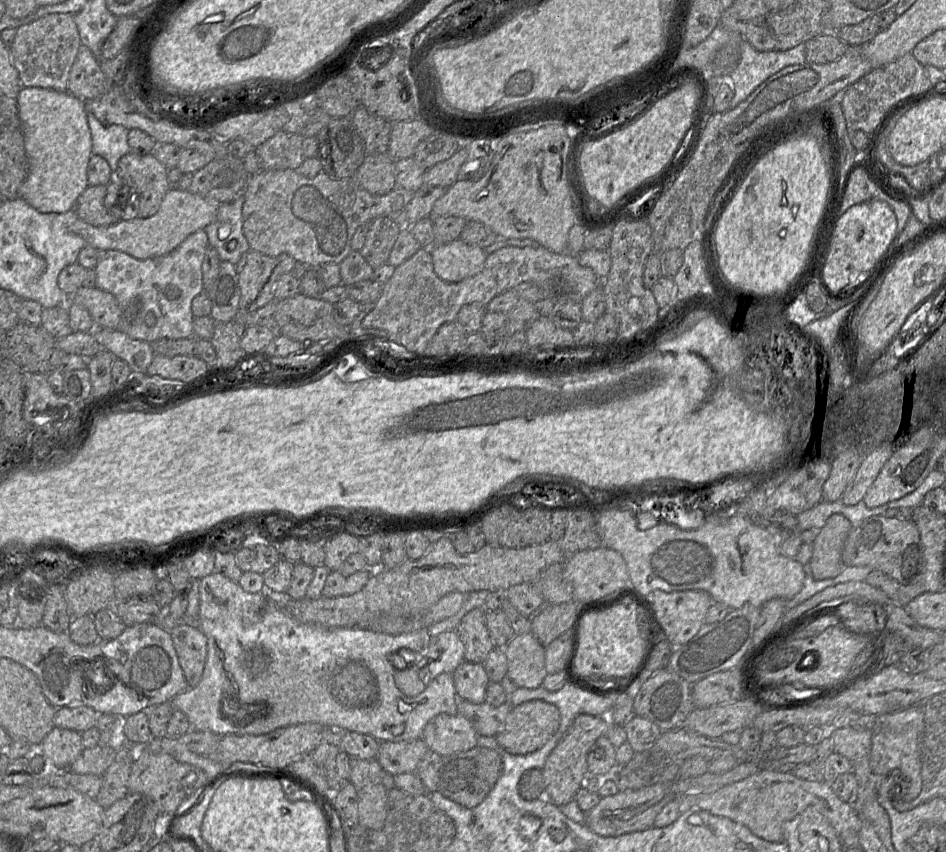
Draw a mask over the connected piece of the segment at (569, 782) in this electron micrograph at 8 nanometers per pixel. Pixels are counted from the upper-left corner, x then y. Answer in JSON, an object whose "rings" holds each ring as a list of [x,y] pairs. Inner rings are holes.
{"rings":[[[580,714],[567,729],[563,737],[548,755],[542,769],[545,796],[556,806],[567,804],[575,798],[588,776],[587,755],[594,742],[608,731],[611,725],[608,716]]]}

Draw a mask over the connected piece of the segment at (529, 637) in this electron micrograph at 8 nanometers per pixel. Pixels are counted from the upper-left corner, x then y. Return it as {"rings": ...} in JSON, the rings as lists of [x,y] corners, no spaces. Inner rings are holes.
{"rings":[[[533,633],[514,635],[503,649],[507,658],[507,677],[520,688],[542,686],[548,674],[545,667],[545,646]]]}

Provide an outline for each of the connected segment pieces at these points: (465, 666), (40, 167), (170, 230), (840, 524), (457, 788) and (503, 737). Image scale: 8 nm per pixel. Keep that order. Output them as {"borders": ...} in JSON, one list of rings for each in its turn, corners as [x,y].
{"borders":[[[[464,660],[452,675],[459,700],[485,702],[486,688],[490,680],[482,663]]],[[[22,87],[15,98],[28,159],[28,175],[19,189],[19,198],[41,213],[68,212],[89,186],[87,166],[92,140],[85,101],[68,91],[42,87]]],[[[172,189],[165,195],[159,210],[149,218],[118,221],[111,226],[92,226],[77,218],[68,230],[84,239],[87,245],[99,250],[117,250],[137,260],[166,255],[177,248],[189,235],[204,230],[217,219],[220,203],[188,190]]],[[[842,514],[831,515],[819,530],[814,542],[813,553],[806,567],[806,575],[811,573],[816,580],[838,576],[844,567],[842,550],[851,530],[850,521]]],[[[476,746],[466,751],[443,756],[436,791],[462,806],[473,808],[487,797],[502,772],[501,755],[493,749]]],[[[529,700],[514,706],[495,738],[507,752],[526,754],[543,745],[558,729],[560,711],[552,703]]]]}

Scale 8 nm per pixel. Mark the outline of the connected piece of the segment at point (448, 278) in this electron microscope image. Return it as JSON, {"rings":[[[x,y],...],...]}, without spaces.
{"rings":[[[456,239],[429,248],[436,275],[446,282],[460,282],[480,272],[485,264],[485,249]]]}

